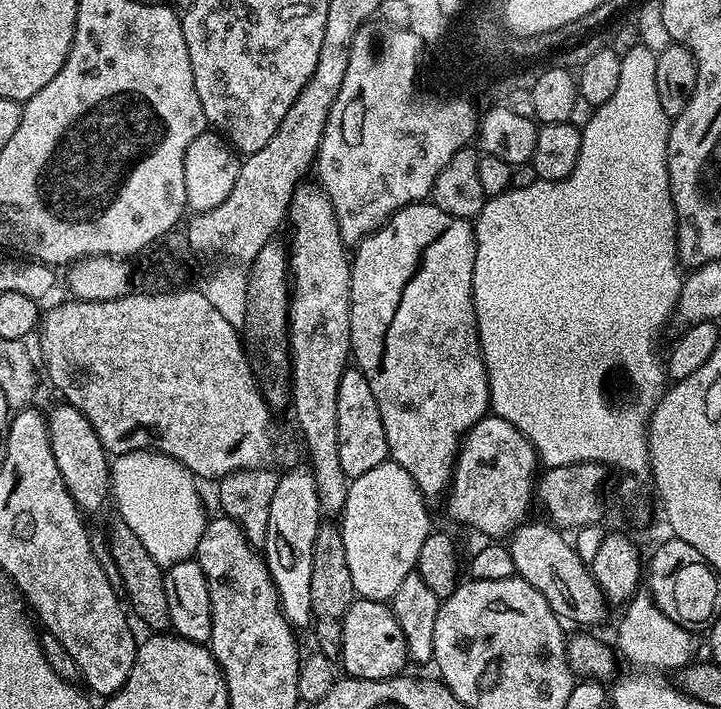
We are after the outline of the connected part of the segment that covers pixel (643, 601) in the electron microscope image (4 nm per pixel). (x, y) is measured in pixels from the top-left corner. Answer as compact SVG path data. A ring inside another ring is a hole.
M637 594L628 601L623 609L624 617L616 628L616 644L619 655L624 656L636 668L673 668L679 670L693 663L696 652L696 640L689 629L678 626L662 610L652 603L651 596Z

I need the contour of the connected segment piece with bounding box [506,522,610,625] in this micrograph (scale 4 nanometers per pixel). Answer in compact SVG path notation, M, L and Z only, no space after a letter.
M525 522L513 528L506 547L514 558L516 575L521 576L554 610L561 621L572 624L596 624L610 611L598 582L592 577L591 567L563 540L561 533L551 523L532 524Z

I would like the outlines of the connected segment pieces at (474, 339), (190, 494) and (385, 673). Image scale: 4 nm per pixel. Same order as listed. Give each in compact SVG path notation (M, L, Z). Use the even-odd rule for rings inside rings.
M431 202L407 204L398 210L387 222L377 228L370 236L364 237L355 245L351 257L352 281L350 282L350 338L355 367L366 378L374 402L378 402L378 414L386 430L388 455L390 460L402 466L417 484L425 498L443 497L449 491L452 482L452 470L456 466L456 453L460 450L462 434L470 431L483 416L489 415L488 372L484 368L484 359L480 353L480 335L476 329L476 311L472 301L472 271L476 257L476 234L469 221L446 214L438 205Z
M127 452L110 464L110 496L126 526L138 534L150 558L162 566L193 559L204 533L206 515L200 505L197 477L161 452Z
M357 598L346 610L340 626L338 664L345 677L354 680L389 680L391 676L401 675L405 671L404 664L409 663L406 640L398 619L387 603Z

